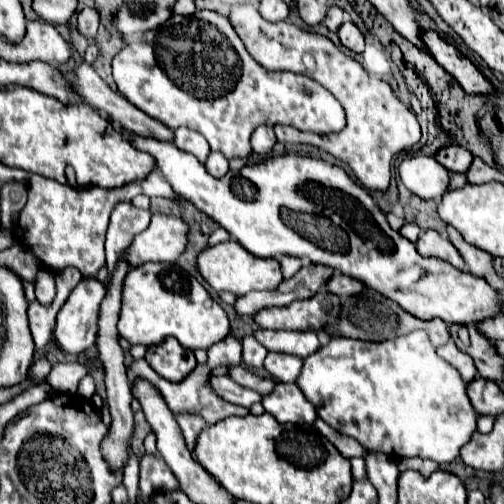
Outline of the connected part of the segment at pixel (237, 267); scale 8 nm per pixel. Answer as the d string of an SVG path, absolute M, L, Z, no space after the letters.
M228 240L228 242L220 242L216 246L206 246L200 256L196 256L196 264L198 264L198 272L200 276L216 290L228 290L236 296L244 296L250 290L272 290L278 288L278 284L282 282L282 272L280 272L280 264L274 258L256 258L252 256L248 250L244 250L236 240Z

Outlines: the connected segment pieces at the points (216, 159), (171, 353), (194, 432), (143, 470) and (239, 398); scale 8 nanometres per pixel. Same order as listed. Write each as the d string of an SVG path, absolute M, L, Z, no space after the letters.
M212 152L206 160L206 170L214 176L214 178L222 178L228 172L228 160L220 154L220 152Z
M166 338L162 344L148 346L144 358L152 370L156 370L162 378L170 382L184 380L198 364L194 352L184 348L174 338Z
M192 414L176 416L176 422L180 424L180 428L182 428L182 432L184 432L184 438L186 438L188 448L190 448L190 450L194 450L196 436L198 436L198 432L206 426L206 422L204 422L200 416L192 416Z
M144 454L140 458L140 492L142 498L150 498L156 490L174 490L178 486L178 480L174 478L174 472L168 468L168 464L158 458Z
M210 376L210 388L216 396L220 396L222 400L230 402L230 404L238 404L238 406L246 406L250 408L254 402L260 402L262 396L254 390L248 390L240 384L236 384L234 380L230 380L228 376Z

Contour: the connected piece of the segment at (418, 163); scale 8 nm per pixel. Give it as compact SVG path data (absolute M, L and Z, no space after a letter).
M432 156L406 158L400 164L400 178L404 186L420 198L440 198L448 188L450 172L442 168Z

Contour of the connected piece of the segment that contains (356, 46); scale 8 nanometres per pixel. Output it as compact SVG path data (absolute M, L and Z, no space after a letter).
M344 22L340 26L340 30L338 30L338 36L340 36L340 42L348 50L352 50L356 54L362 54L364 52L364 36L362 36L362 32L352 22Z

